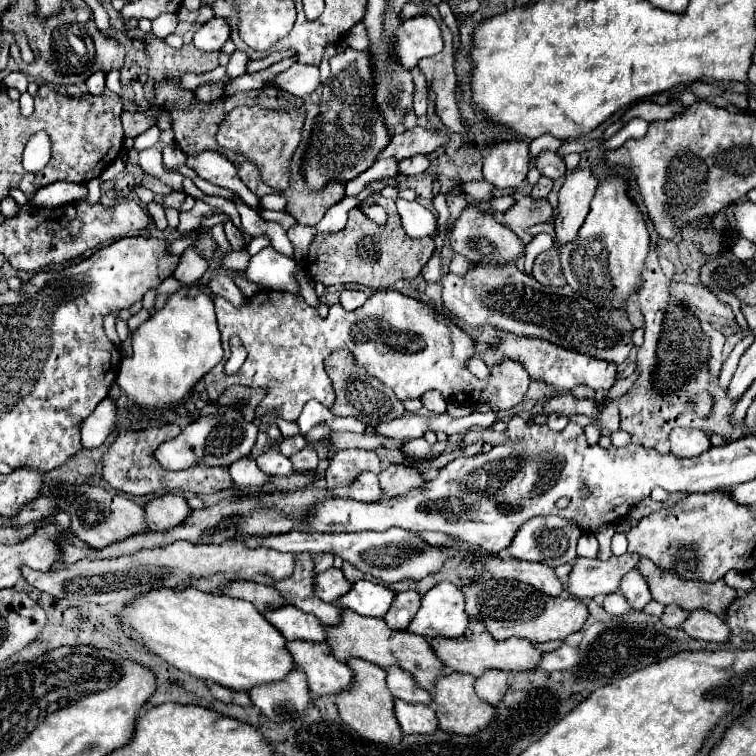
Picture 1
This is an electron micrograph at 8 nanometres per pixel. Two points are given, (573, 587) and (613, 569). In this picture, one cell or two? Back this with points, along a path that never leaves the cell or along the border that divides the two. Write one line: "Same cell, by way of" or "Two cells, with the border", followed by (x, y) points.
Same cell, by way of (593, 577)

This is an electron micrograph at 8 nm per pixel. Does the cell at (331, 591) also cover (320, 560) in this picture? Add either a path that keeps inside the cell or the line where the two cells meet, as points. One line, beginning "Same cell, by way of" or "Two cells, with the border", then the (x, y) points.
Two cells, with the border (314, 576), (320, 575), (321, 573), (327, 571), (327, 569), (334, 567)

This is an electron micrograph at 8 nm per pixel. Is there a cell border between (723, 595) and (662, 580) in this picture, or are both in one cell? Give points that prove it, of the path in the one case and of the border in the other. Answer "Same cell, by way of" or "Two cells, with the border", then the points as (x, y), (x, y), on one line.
Same cell, by way of (693, 592)

